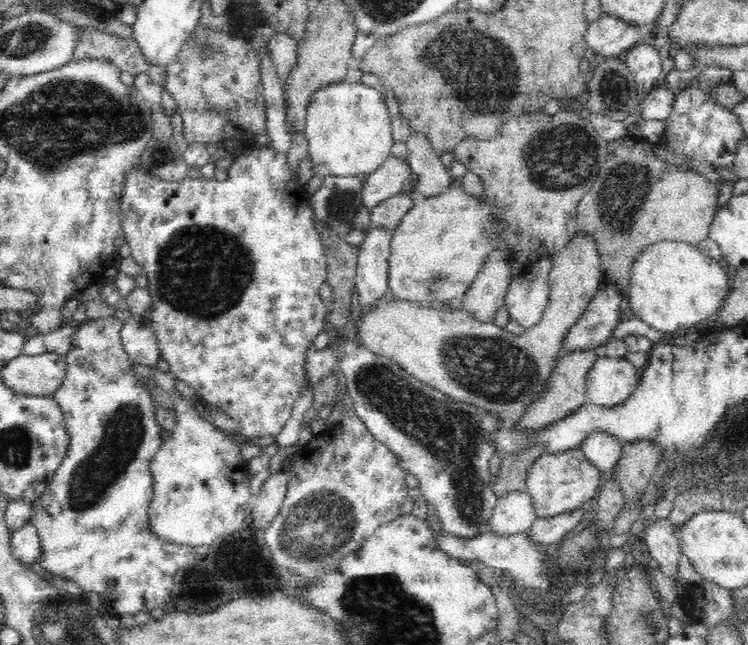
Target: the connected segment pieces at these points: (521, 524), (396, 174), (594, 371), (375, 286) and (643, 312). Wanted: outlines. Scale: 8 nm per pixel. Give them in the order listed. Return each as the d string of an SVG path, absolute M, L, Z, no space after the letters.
M515 490L499 496L491 525L500 535L520 534L527 531L538 517L531 491Z
M390 156L383 166L367 177L362 192L364 205L373 210L384 200L404 193L404 186L412 180L412 173L414 172L408 158L398 159Z
M598 355L586 380L587 404L611 409L630 398L640 371L625 357Z
M374 226L359 245L355 288L363 306L388 295L394 234L395 228Z
M661 239L632 260L626 296L634 317L665 333L714 319L729 290L727 272L695 243Z

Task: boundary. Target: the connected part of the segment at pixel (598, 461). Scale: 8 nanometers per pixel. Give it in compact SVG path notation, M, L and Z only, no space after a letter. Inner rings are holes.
M592 430L582 440L583 453L602 471L613 470L621 457L623 441L607 430Z

